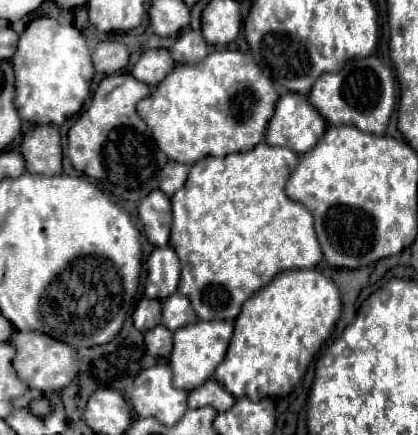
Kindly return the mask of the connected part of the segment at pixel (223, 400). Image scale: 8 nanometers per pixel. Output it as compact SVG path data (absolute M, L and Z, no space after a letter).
M207 380L203 386L189 392L189 408L213 406L217 412L225 412L235 404L235 396L229 394L217 380Z

